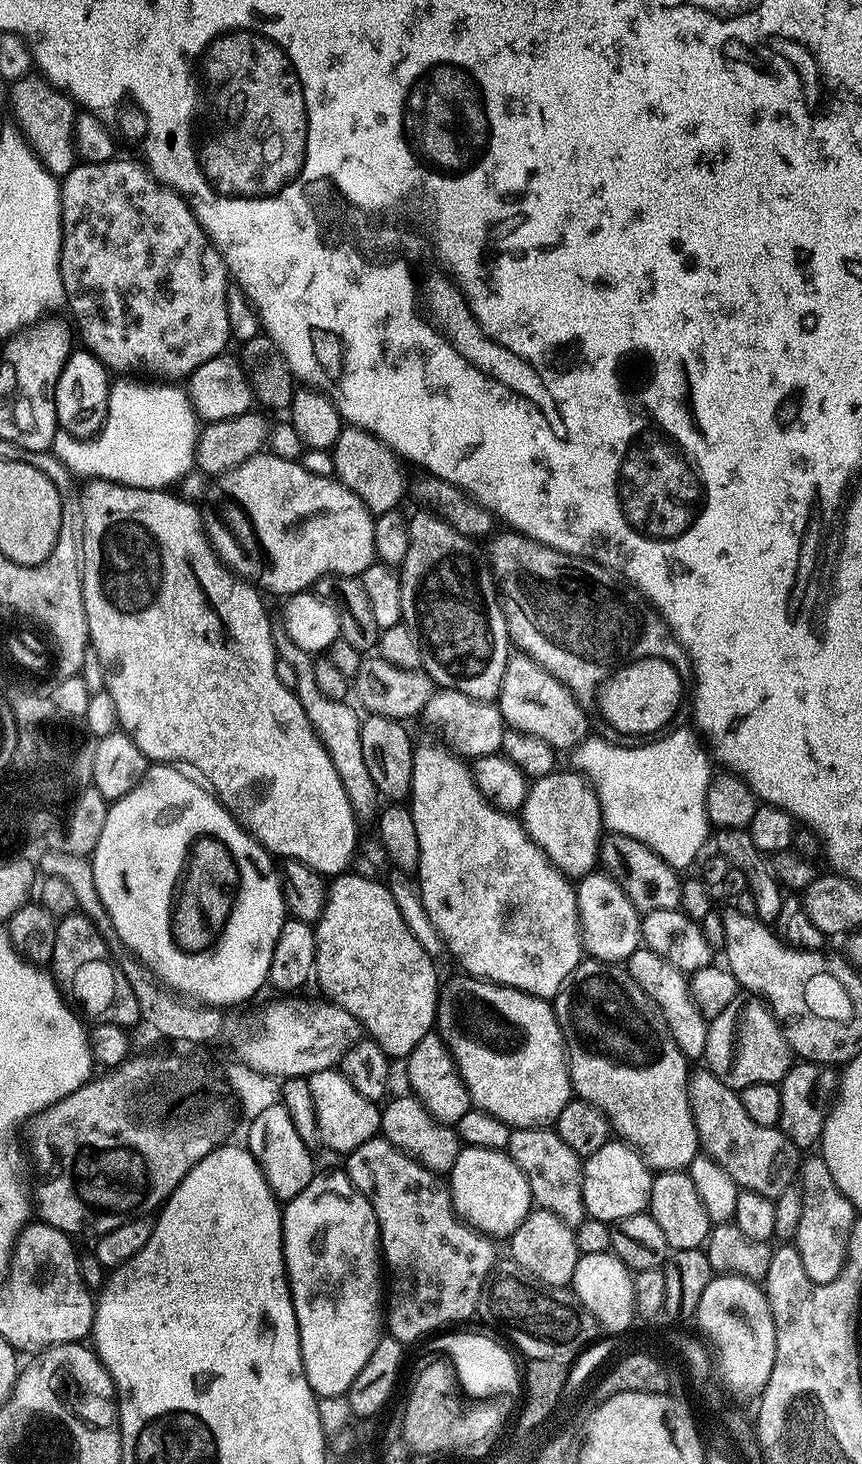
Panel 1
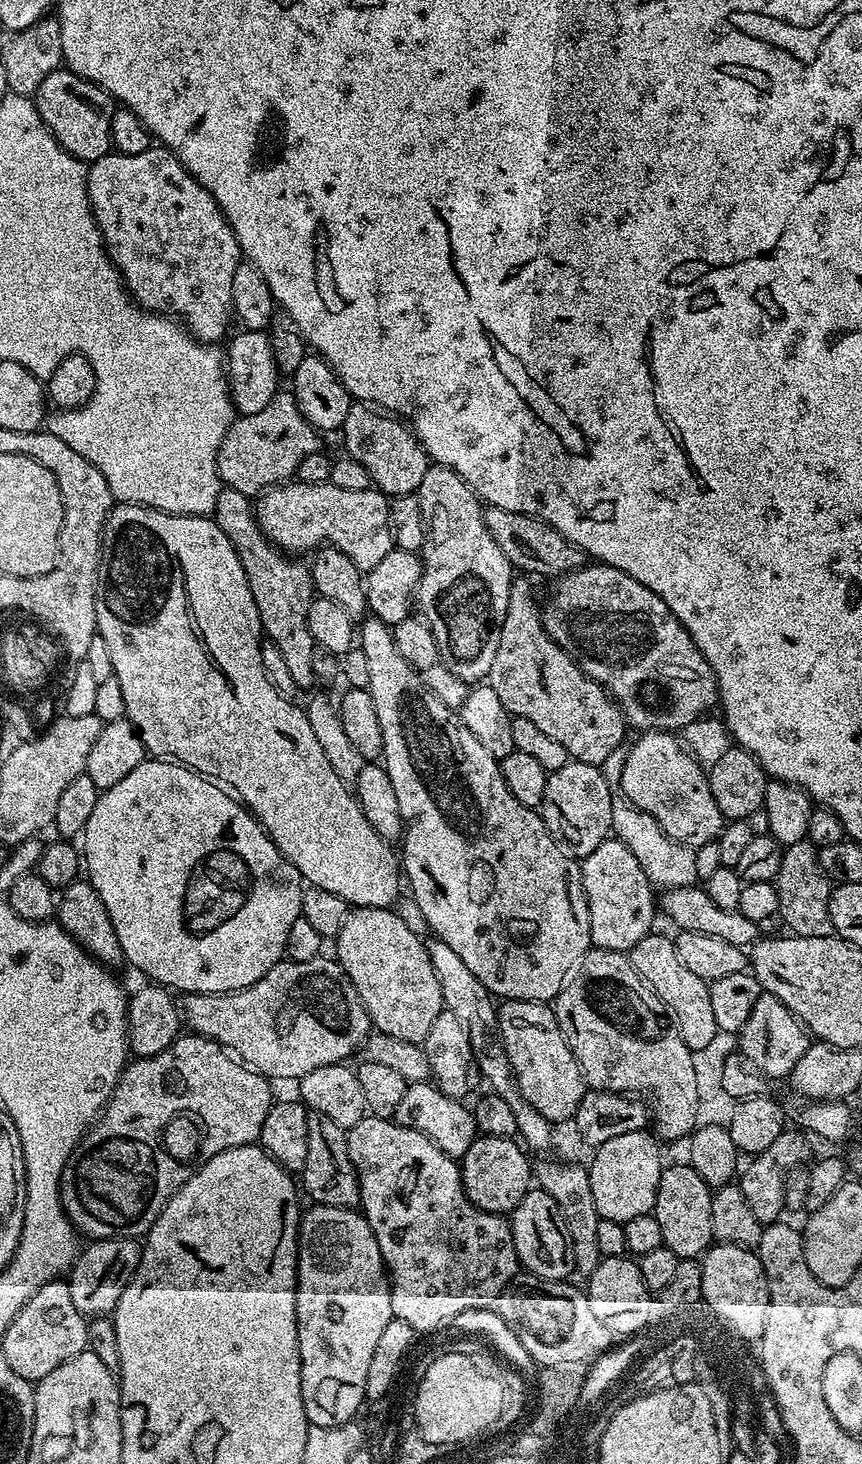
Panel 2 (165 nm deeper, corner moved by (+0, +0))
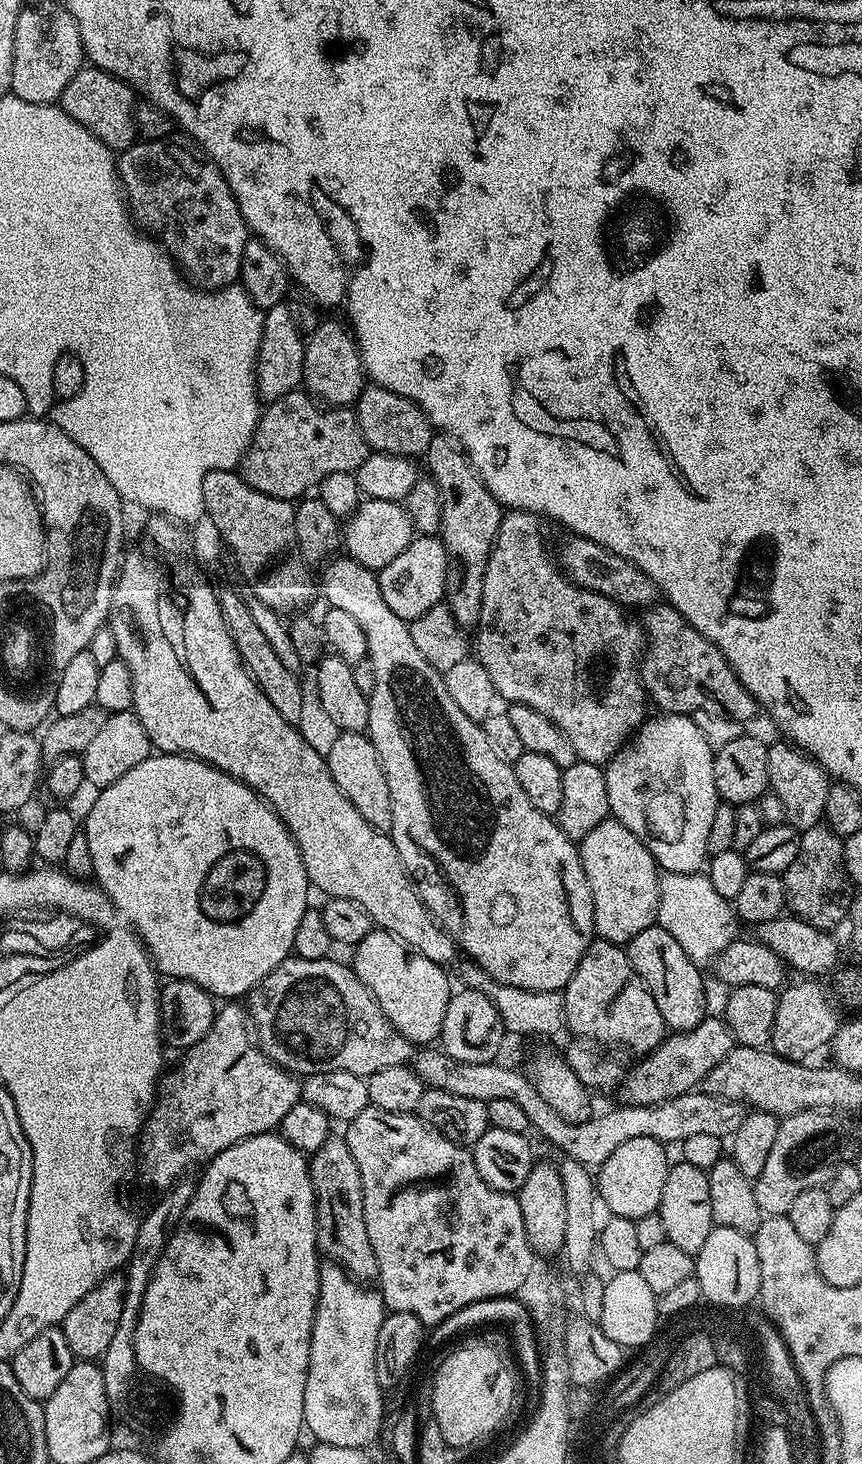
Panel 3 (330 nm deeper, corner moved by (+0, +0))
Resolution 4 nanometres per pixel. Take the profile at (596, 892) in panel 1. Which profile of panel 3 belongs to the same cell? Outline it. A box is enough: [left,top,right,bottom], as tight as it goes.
[578,818,661,946]

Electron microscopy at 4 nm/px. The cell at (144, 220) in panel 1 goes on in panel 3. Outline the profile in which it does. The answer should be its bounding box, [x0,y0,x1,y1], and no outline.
[118,139,250,290]

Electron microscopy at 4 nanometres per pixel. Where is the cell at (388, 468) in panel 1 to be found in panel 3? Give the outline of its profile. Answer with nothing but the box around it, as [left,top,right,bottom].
[354,386,434,458]

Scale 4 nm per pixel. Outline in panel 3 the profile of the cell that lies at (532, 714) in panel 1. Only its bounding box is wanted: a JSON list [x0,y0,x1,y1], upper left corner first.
[474,510,646,765]

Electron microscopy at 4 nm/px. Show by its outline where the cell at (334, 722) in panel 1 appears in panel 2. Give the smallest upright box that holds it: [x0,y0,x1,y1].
[214,488,317,690]

